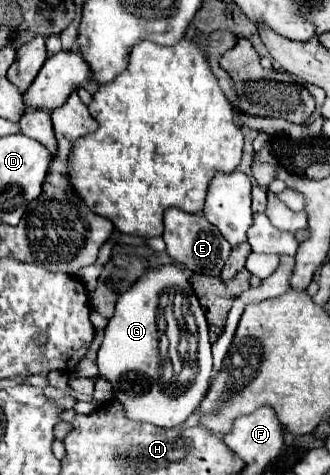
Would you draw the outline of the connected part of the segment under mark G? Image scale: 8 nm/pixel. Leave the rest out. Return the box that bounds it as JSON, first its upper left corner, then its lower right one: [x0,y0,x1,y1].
[98,263,212,427]

